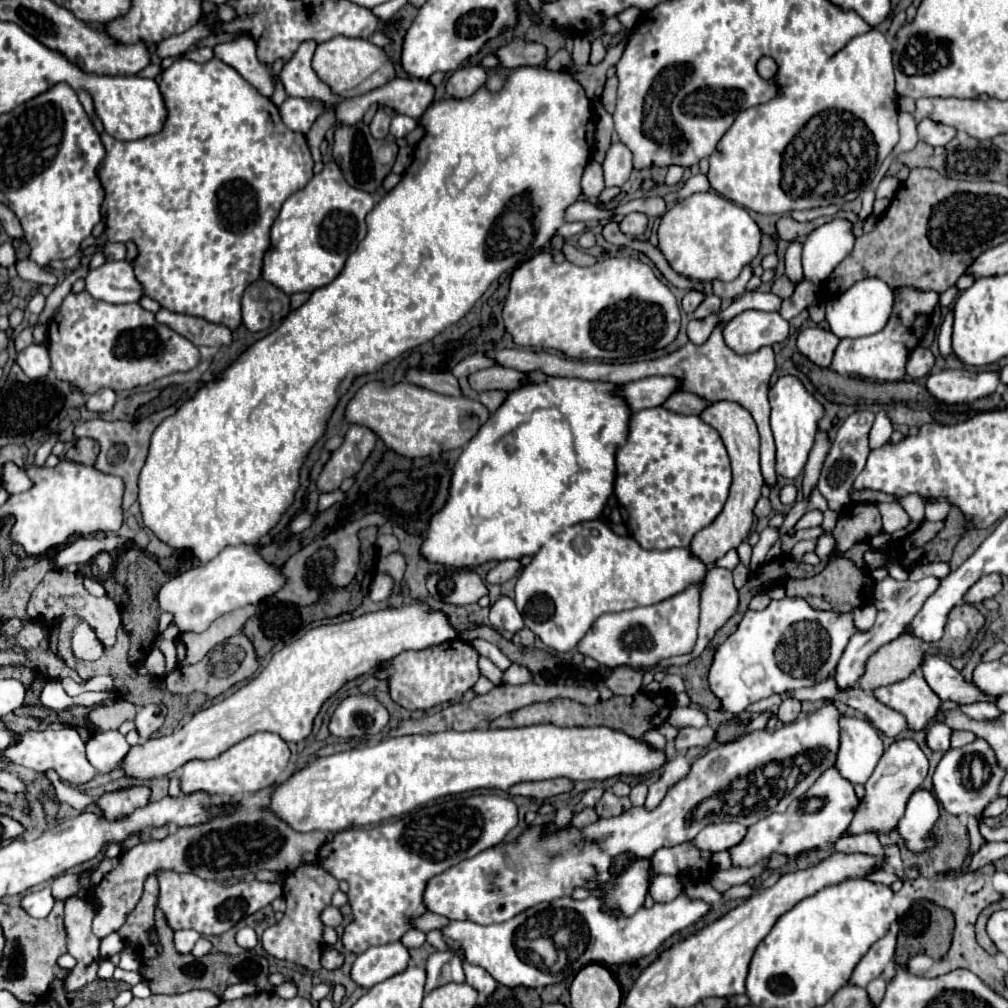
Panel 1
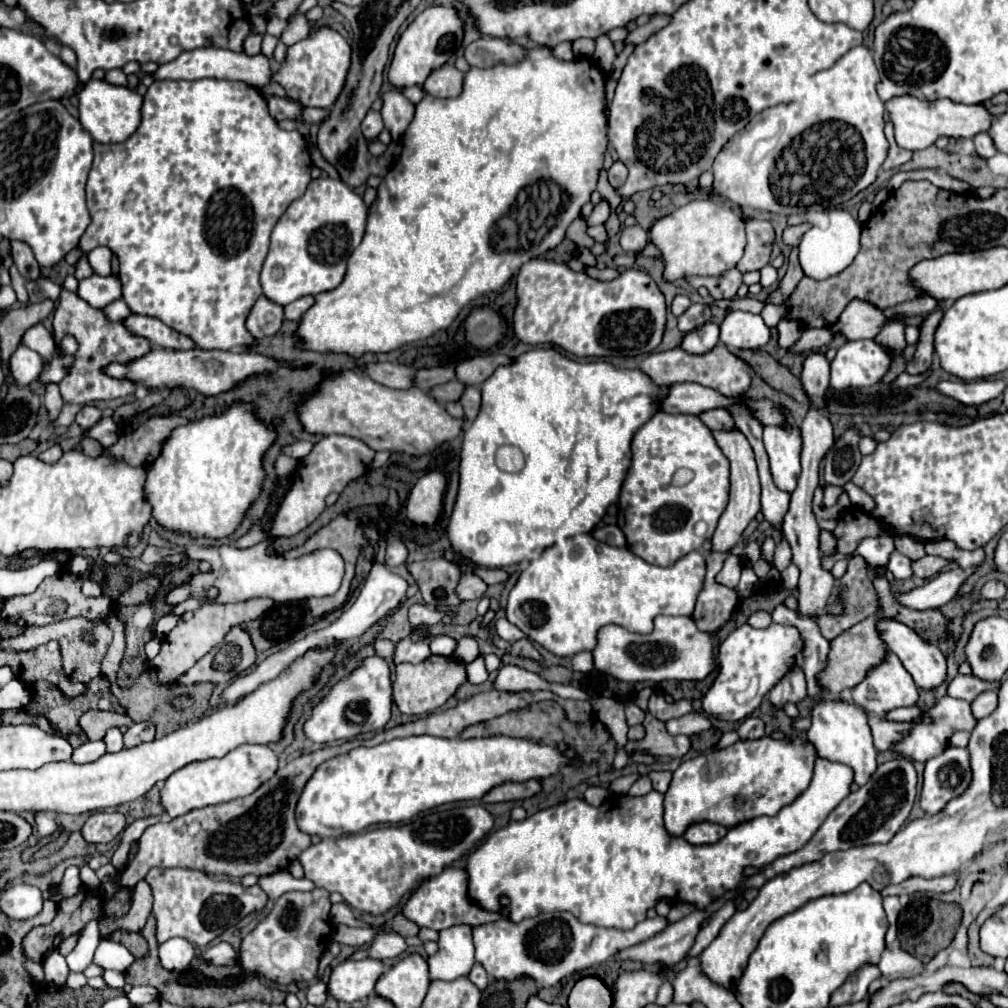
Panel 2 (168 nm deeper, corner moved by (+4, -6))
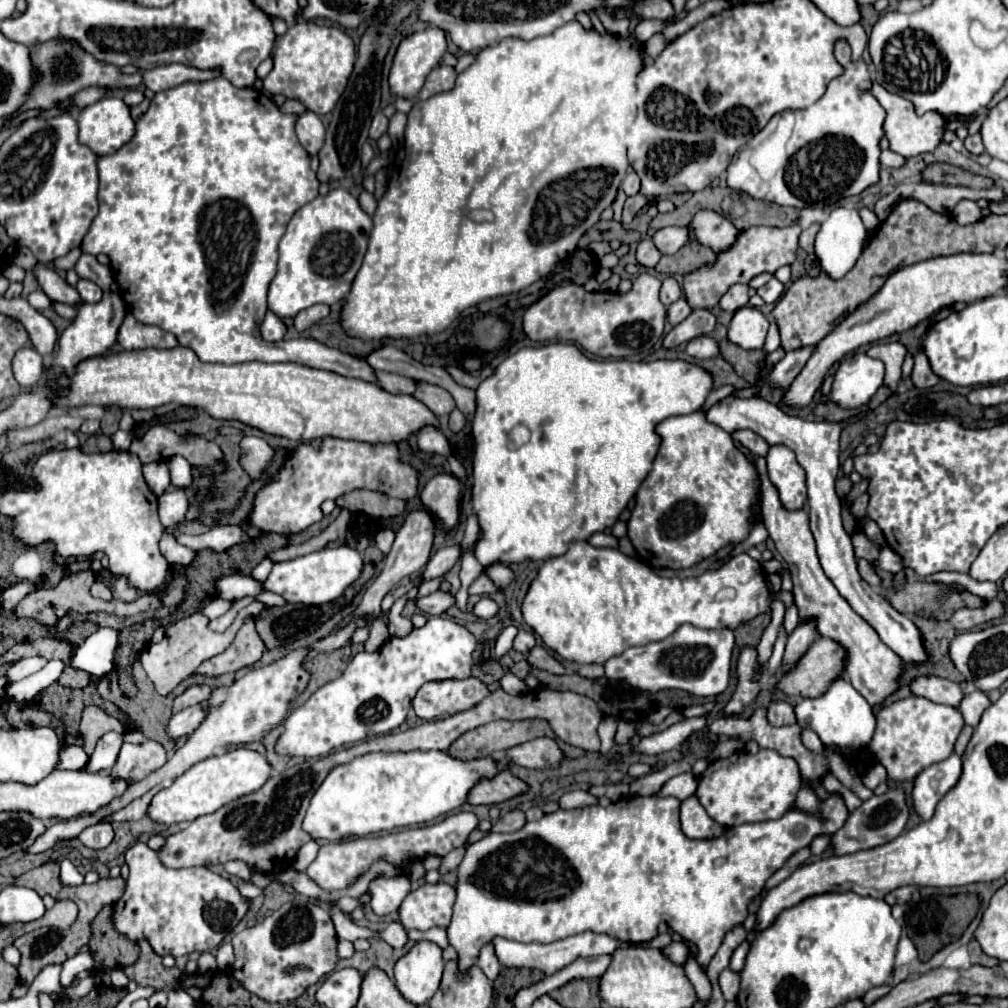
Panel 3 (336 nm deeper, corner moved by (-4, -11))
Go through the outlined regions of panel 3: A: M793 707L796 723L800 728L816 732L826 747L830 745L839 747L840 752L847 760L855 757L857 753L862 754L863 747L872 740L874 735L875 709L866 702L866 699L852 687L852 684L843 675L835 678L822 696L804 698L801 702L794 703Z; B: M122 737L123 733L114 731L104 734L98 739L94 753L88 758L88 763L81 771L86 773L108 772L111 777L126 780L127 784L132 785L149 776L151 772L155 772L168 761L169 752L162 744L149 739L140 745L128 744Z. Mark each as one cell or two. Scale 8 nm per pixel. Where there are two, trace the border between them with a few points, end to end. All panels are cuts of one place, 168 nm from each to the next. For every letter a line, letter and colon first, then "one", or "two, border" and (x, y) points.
A: one
B: two, border (123, 741), (115, 757), (108, 772)

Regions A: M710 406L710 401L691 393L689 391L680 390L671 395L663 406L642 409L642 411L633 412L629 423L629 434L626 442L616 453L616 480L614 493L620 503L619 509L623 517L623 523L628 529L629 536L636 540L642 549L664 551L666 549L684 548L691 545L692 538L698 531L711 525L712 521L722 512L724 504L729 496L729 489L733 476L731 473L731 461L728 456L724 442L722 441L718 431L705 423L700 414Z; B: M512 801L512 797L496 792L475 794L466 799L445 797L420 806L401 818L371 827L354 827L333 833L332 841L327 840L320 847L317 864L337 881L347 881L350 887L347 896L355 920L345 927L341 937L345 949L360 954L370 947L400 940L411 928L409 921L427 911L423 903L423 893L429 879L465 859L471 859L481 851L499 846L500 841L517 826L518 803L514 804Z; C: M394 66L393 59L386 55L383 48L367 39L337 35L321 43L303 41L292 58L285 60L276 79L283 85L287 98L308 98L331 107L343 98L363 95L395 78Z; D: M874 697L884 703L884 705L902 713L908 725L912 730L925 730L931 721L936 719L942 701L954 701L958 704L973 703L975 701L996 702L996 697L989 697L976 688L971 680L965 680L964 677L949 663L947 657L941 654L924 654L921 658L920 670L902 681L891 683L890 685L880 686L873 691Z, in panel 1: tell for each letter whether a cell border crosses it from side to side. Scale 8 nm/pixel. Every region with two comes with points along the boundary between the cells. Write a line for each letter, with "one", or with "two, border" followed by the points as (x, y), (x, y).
A: two, border (662, 406), (674, 412), (699, 416)
B: one
C: two, border (317, 43), (311, 56), (311, 69), (335, 94), (342, 98)
D: two, border (919, 670), (927, 686), (940, 702)

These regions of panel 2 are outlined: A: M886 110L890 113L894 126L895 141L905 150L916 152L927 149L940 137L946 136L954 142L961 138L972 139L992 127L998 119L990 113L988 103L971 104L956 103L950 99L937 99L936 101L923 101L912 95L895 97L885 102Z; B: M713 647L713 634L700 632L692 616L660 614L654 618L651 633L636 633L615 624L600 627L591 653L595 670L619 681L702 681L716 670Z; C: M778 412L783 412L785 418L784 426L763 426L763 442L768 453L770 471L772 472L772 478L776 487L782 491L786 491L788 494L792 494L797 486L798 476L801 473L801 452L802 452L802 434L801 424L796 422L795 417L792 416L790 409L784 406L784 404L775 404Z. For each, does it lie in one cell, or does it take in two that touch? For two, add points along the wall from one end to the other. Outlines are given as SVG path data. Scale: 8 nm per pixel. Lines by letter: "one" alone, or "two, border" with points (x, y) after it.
A: one
B: one
C: one

